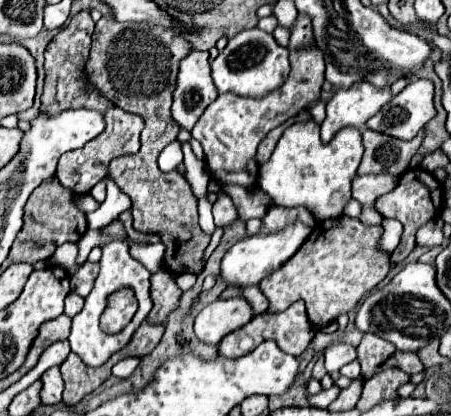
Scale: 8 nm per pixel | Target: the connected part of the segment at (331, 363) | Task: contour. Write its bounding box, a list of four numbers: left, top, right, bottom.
[323,343,357,373]

